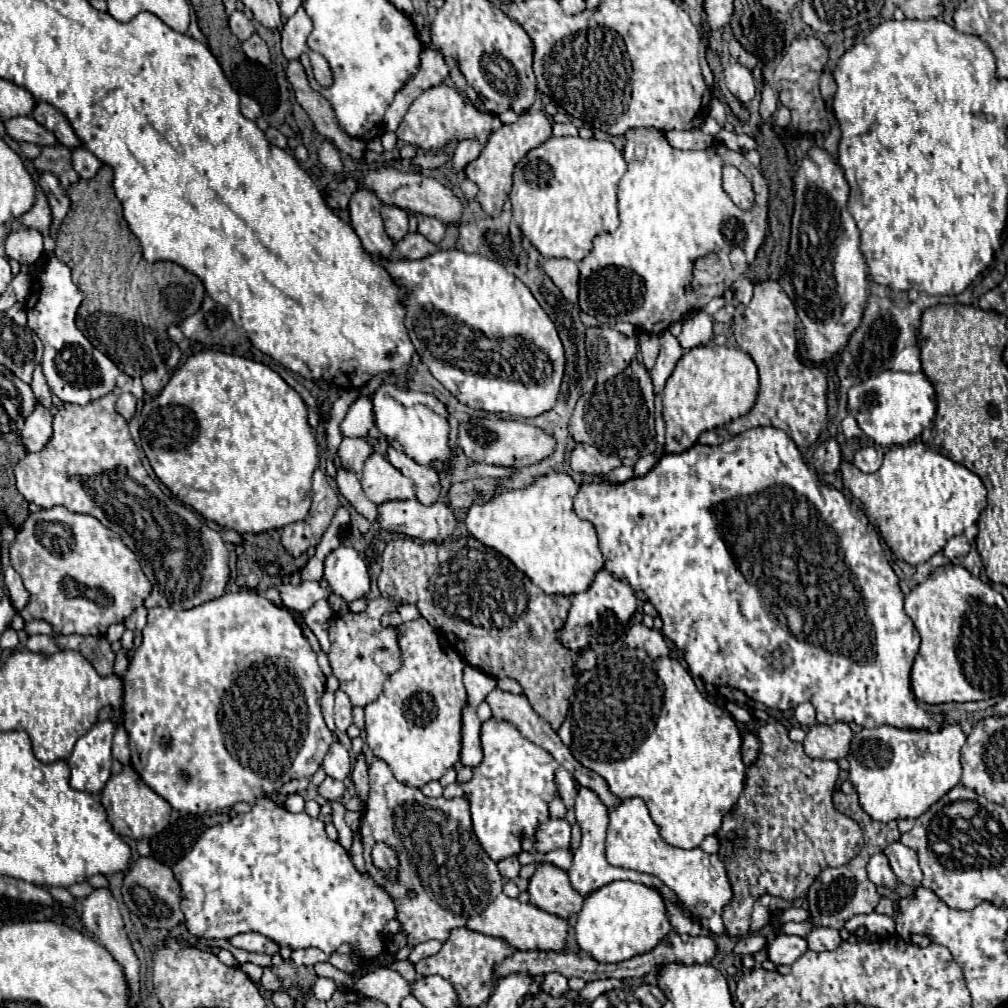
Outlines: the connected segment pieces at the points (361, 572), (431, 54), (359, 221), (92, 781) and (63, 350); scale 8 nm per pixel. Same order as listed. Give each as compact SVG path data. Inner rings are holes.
M339 547L325 559L325 579L335 595L347 603L369 593L369 573L365 561L353 547Z
M425 49L421 55L419 73L395 95L393 103L387 107L387 113L385 113L387 131L395 131L399 127L405 111L409 109L413 99L417 99L417 95L421 95L421 91L441 85L447 77L449 77L449 65L445 63L443 55L439 51Z
M367 189L357 191L349 203L351 227L359 235L363 249L369 255L379 259L389 259L395 251L395 243L385 233L379 209L381 209L381 201L371 191Z
M111 719L93 725L93 729L83 735L69 757L71 767L71 787L77 791L99 793L111 775L111 741L115 733L115 723Z
M43 251L25 309L29 317L29 327L39 335L45 347L41 367L47 383L61 401L73 405L87 405L109 395L111 391L115 391L115 381L121 375L119 367L107 355L95 349L89 339L77 329L75 313L81 301L83 293L71 281L71 269L61 259L57 259L53 251Z

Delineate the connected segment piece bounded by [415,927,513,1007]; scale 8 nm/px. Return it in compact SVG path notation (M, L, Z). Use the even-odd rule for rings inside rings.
M453 929L451 937L445 941L443 949L437 955L431 955L415 965L417 973L421 975L441 975L443 979L451 981L455 991L459 993L461 1007L479 1007L485 1003L491 995L491 989L495 985L493 981L493 967L499 965L505 957L513 955L513 947L497 937L481 935L471 929Z

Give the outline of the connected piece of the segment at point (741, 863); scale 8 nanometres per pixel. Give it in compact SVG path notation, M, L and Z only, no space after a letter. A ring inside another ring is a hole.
M765 723L757 731L757 739L761 743L759 755L747 767L741 801L725 815L721 829L715 833L733 887L733 899L723 911L725 935L733 939L747 937L753 903L761 895L769 893L787 901L805 897L813 879L825 867L849 863L863 847L861 827L839 813L831 801L839 765L807 757L803 745L789 739L783 723ZM767 795L769 811L773 811L771 831L759 821L759 811L767 811Z

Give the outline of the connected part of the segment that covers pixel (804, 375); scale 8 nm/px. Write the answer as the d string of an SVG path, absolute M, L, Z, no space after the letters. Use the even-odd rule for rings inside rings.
M761 281L755 285L755 295L749 305L735 307L735 339L747 351L759 369L759 397L753 409L729 423L727 431L739 435L753 427L775 427L785 431L797 447L809 447L817 441L827 419L827 379L825 375L799 355L795 335L797 311L783 287L777 281Z

